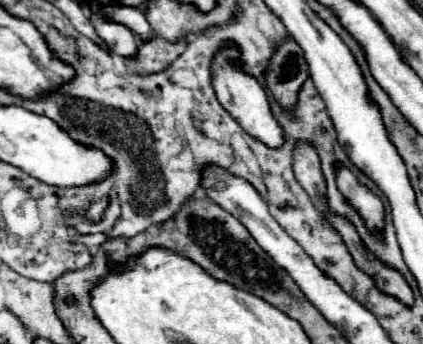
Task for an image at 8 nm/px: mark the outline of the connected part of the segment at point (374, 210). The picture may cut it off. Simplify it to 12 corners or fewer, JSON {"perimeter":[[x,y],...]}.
{"perimeter":[[343,165],[337,187],[371,231],[383,229],[383,203]]}

